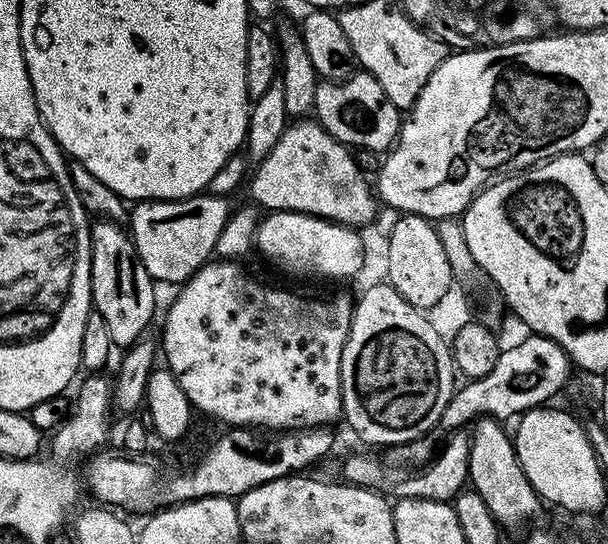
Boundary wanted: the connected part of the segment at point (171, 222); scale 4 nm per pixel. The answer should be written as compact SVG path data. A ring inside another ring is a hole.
M205 191L180 201L138 201L131 206L130 236L142 259L142 267L146 267L153 281L183 283L209 264L218 237L234 212L234 205L230 202L228 197L217 197L215 193Z

